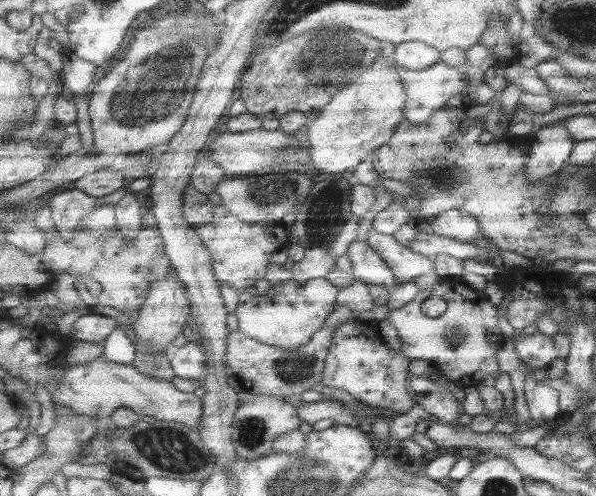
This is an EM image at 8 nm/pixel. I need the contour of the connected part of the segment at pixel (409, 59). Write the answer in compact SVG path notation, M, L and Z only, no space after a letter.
M420 41L406 42L395 50L396 65L406 70L426 70L441 62L442 53Z

